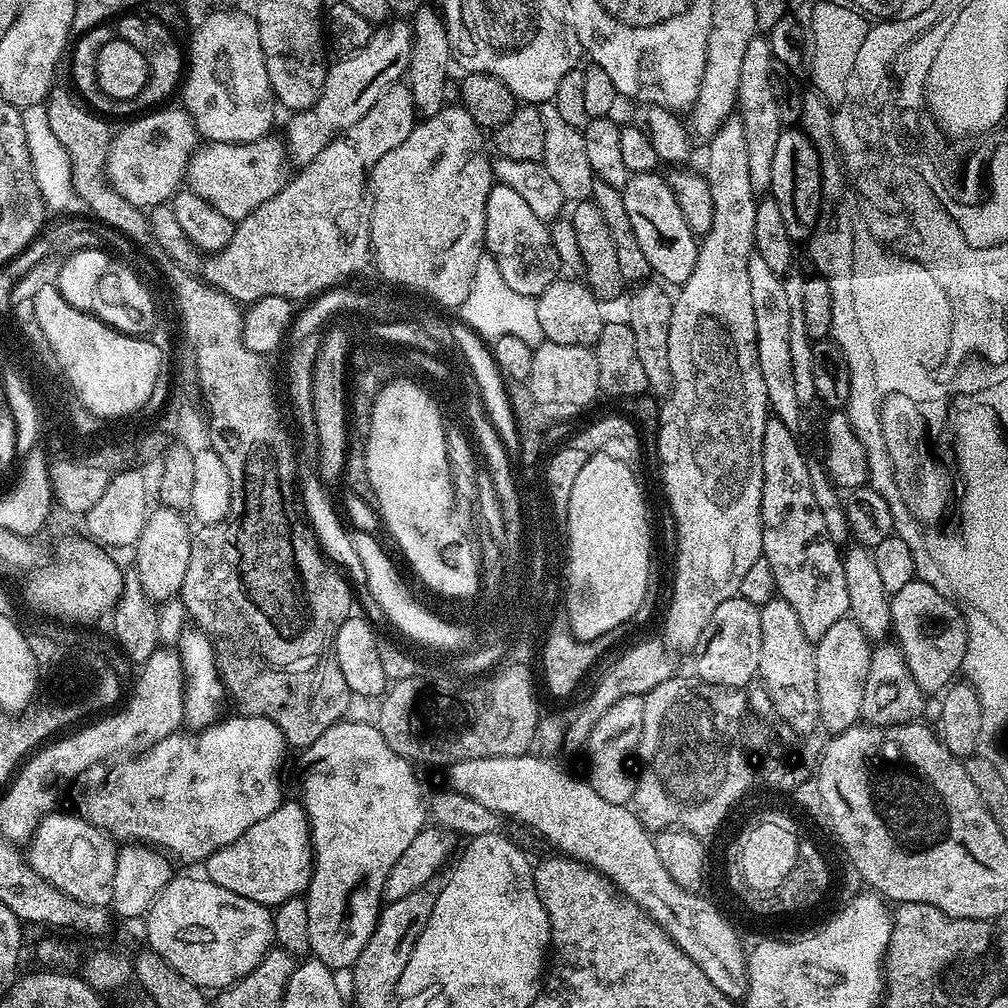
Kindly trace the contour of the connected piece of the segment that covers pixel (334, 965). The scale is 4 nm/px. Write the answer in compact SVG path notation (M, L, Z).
M345 718L339 724L329 726L310 747L303 749L299 756L300 768L305 772L302 803L304 811L308 813L308 823L312 833L312 851L314 853L312 881L308 883L308 891L306 893L308 917L310 918L311 955L315 959L321 960L327 968L333 970L344 968L344 970L348 970L351 969L352 965L355 964L362 954L370 934L374 934L376 919L380 917L380 909L382 907L384 883L388 881L388 875L394 866L394 862L398 862L398 858L402 858L406 846L410 846L410 842L414 842L416 835L426 827L426 800L425 797L424 800L420 797L420 784L416 781L415 774L412 773L413 765L406 758L394 754L394 750L390 750L386 738L382 738L379 727L375 723L359 724L356 720Z

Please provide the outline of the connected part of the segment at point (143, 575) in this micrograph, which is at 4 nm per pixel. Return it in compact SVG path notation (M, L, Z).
M163 506L151 509L143 524L142 534L134 545L136 579L145 595L156 604L163 604L179 593L186 567L189 566L192 530L181 516L179 509Z

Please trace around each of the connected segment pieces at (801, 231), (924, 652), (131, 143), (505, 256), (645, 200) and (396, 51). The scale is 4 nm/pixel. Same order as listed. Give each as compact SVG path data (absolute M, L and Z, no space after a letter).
M786 128L781 131L777 149L774 150L769 193L771 199L778 204L786 234L793 242L810 240L820 216L821 164L816 147L803 129Z
M919 578L906 582L902 590L891 593L890 599L894 640L914 682L925 694L943 693L957 679L964 666L968 627L963 614L956 605L942 598L931 582Z
M176 108L169 112L156 110L153 116L140 116L137 120L129 119L129 124L113 135L108 148L107 183L138 209L151 210L171 201L185 179L188 157L198 147L196 127L187 112Z
M499 182L493 183L490 194L486 198L483 247L486 249L487 255L492 256L494 262L498 262L498 271L502 273L504 281L513 290L518 290L518 294L526 294L533 298L541 296L546 290L546 286L553 284L560 276L560 263L558 254L554 250L549 225L540 220L538 214L534 214L534 210L530 210L530 206L526 206L526 202L522 202L522 198L518 198L518 194L514 194L514 190L510 190L505 184Z
M656 170L631 173L622 190L622 202L626 202L626 215L630 218L630 226L634 226L634 238L638 238L638 246L642 246L642 254L646 254L646 262L650 262L653 273L657 277L660 275L665 285L679 286L686 282L686 278L690 278L690 270L694 270L698 237L690 230L690 226L686 226L686 218L682 218L682 210L678 210L678 202L674 202L667 179L658 173Z
M407 19L394 20L377 27L362 50L337 59L340 61L328 68L324 89L316 105L291 117L286 139L286 152L291 163L293 160L296 166L303 166L311 162L330 141L347 133L348 128L354 126L354 122L358 122L358 118L362 118L374 102L378 102L378 94L382 94L382 90L397 83L407 73L412 49L412 25Z

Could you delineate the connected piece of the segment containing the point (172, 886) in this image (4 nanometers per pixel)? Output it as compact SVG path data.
M179 876L157 891L146 913L147 947L201 990L227 990L250 974L273 947L272 912L242 894L222 890L213 880Z

